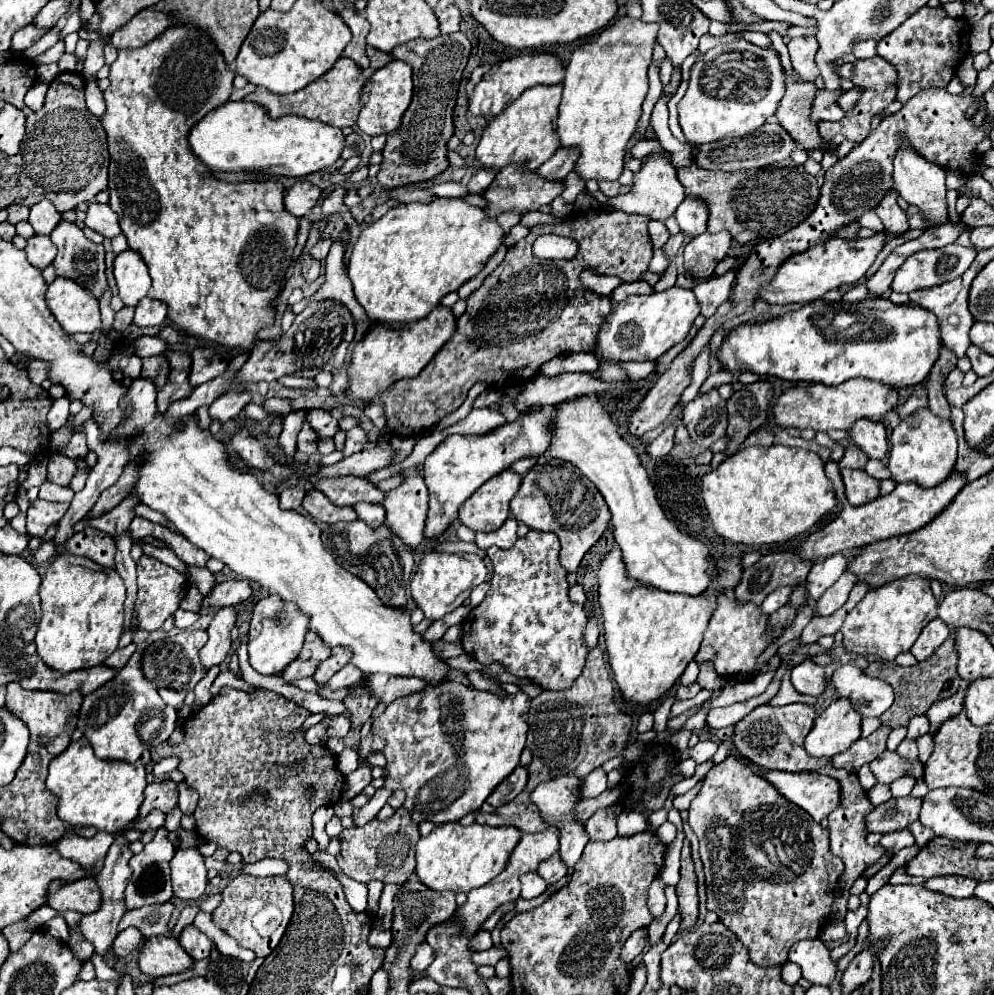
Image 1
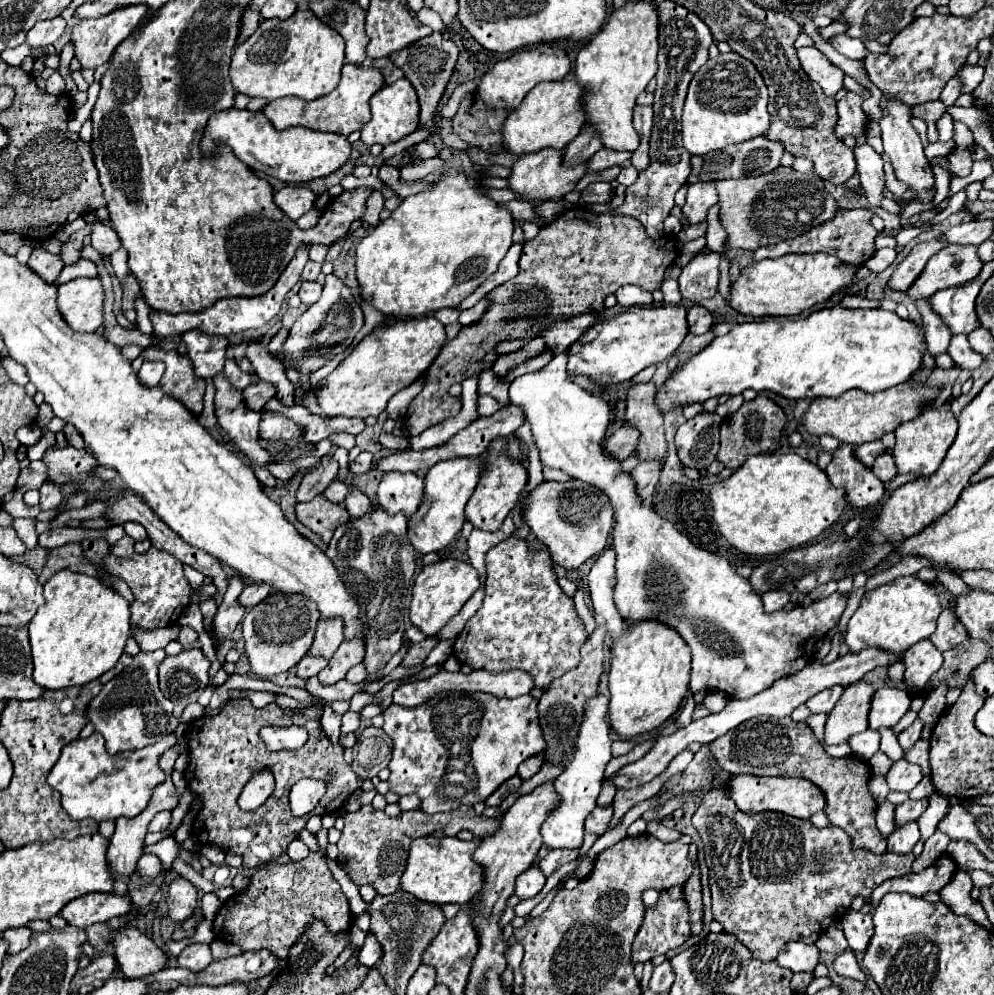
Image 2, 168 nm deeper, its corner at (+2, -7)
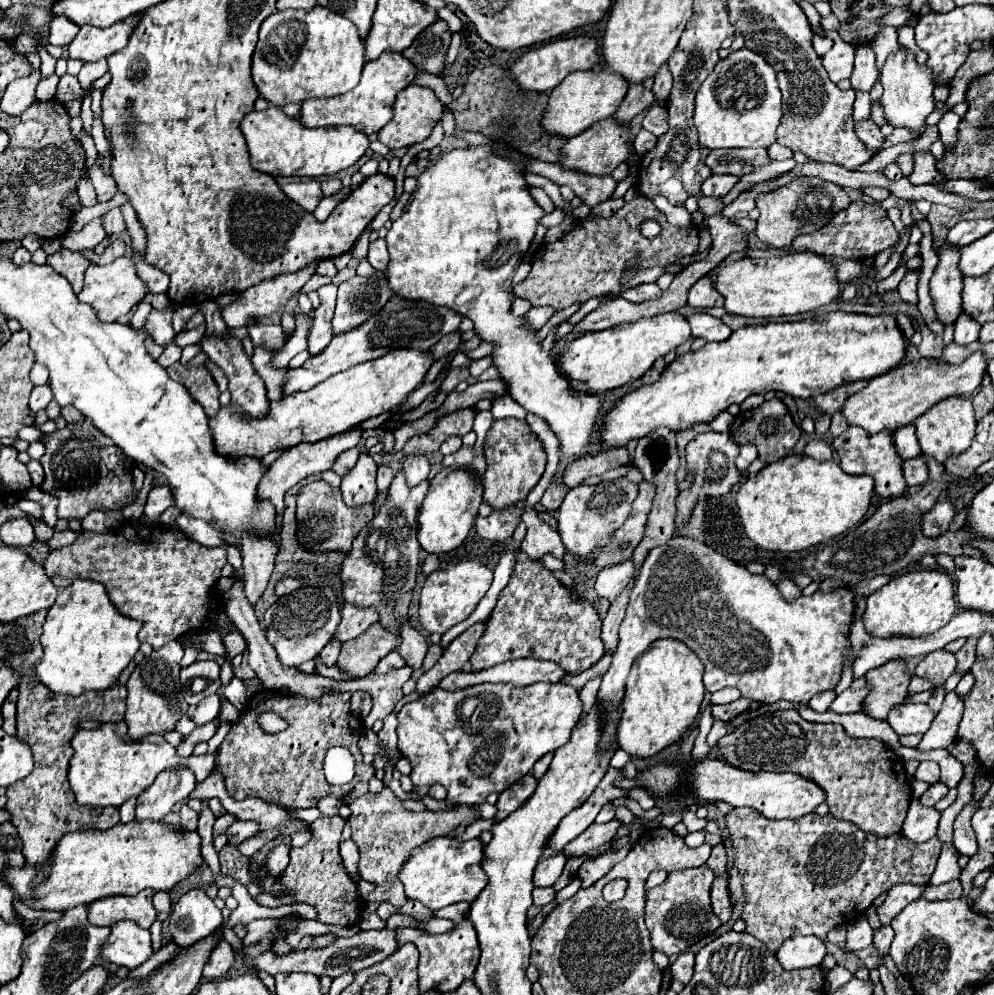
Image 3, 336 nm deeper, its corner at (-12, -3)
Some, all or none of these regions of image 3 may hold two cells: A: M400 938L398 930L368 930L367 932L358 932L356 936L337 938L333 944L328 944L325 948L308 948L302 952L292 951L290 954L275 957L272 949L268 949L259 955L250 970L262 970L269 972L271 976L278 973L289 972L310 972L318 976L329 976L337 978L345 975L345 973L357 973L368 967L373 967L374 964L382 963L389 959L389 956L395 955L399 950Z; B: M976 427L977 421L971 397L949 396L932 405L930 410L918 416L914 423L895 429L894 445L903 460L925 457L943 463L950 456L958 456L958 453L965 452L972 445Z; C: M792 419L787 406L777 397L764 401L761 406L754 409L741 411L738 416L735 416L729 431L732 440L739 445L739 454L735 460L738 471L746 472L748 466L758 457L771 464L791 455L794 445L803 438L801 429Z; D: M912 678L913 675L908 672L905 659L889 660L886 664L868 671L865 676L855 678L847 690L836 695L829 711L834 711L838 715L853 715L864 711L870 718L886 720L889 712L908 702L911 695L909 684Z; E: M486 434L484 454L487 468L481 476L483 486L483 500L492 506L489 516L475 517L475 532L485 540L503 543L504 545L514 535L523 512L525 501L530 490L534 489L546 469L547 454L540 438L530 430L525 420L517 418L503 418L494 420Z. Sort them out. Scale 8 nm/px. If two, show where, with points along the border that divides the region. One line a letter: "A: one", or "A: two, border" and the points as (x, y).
A: one
B: two, border (914, 423), (914, 432), (923, 456)
C: two, border (739, 445), (751, 443), (756, 448), (759, 456)
D: two, border (865, 676), (870, 688), (864, 698), (863, 710)
E: two, border (524, 501), (522, 500), (507, 507), (493, 509)

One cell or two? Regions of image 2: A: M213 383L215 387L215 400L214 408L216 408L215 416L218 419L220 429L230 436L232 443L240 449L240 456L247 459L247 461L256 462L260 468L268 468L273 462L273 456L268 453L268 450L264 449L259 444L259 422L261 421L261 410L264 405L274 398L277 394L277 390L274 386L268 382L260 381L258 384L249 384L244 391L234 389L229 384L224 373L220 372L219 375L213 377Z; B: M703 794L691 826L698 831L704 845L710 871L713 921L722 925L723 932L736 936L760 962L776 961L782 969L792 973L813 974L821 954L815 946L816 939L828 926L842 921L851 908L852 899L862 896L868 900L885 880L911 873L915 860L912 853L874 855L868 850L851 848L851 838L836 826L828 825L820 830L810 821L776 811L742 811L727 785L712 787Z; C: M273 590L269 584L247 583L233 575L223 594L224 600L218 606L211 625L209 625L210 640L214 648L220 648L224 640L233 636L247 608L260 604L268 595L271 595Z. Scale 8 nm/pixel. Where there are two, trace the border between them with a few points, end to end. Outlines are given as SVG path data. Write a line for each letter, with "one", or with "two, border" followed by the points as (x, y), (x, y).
A: two, border (241, 391), (243, 404), (259, 413)
B: two, border (814, 944), (792, 940), (779, 951), (775, 960)
C: two, border (246, 582), (236, 600), (241, 606), (246, 608)

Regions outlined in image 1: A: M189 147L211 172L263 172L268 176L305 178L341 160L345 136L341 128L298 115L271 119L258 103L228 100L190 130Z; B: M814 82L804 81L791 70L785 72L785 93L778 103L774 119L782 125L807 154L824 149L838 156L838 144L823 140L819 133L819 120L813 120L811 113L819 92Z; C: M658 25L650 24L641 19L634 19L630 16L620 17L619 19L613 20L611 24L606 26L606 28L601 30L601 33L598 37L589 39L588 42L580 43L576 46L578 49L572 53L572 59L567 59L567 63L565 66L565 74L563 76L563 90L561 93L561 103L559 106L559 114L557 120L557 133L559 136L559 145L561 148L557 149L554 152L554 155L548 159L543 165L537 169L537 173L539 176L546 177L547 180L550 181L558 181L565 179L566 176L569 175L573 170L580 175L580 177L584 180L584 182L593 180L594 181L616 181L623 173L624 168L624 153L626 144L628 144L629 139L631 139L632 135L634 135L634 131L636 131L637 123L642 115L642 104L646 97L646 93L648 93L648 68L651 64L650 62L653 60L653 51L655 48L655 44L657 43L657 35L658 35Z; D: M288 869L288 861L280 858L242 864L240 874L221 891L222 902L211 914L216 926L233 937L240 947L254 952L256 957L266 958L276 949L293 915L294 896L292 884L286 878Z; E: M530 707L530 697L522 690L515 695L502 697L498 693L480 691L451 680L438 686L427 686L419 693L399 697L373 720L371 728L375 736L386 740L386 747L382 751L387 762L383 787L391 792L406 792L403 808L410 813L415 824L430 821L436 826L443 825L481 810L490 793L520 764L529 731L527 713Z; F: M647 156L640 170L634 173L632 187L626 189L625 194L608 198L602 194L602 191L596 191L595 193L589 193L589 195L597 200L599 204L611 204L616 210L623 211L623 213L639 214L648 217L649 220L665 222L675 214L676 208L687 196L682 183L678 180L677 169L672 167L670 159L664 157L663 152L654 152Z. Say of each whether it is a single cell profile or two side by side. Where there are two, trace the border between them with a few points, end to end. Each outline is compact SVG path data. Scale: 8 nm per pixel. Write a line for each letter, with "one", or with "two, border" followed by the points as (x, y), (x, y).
A: one
B: one
C: two, border (561, 148), (570, 147), (578, 152), (573, 169)
D: two, border (240, 873), (252, 874), (254, 876), (281, 874), (285, 876)
E: one
F: one

